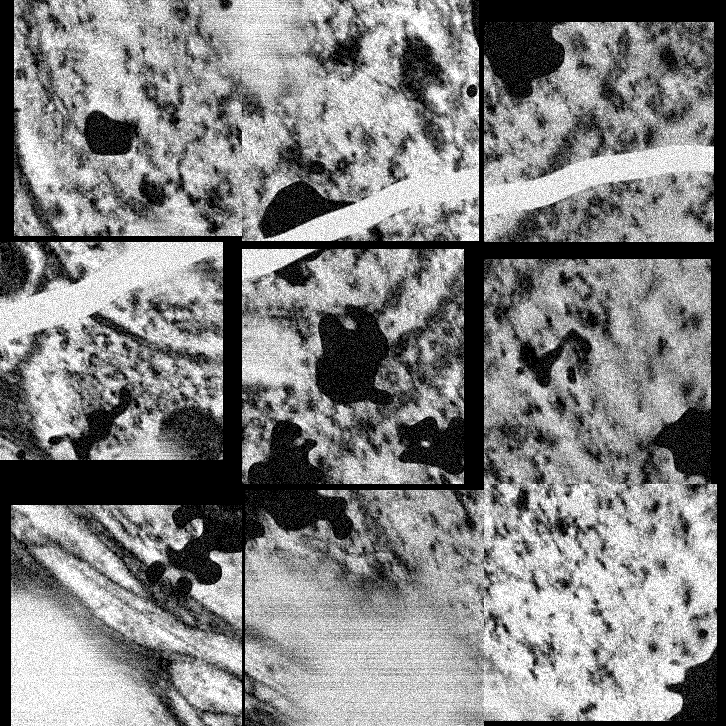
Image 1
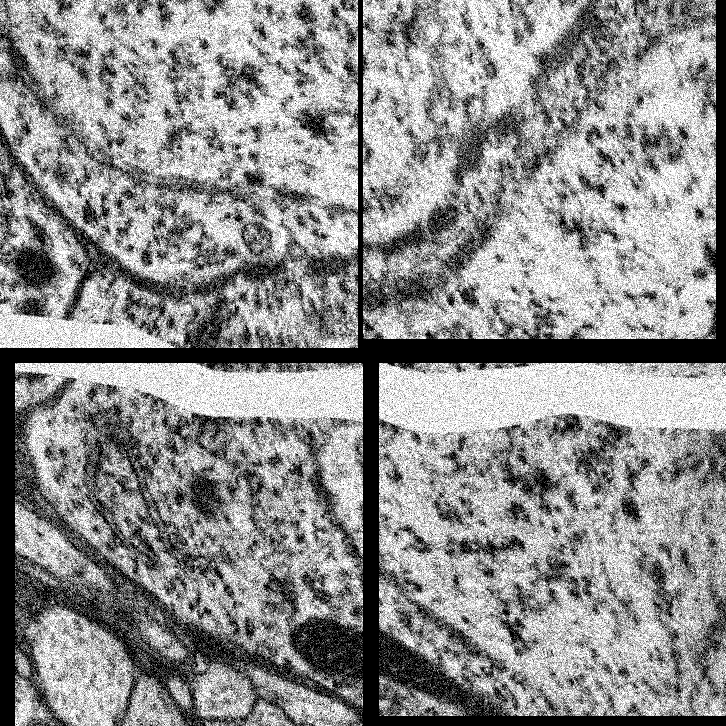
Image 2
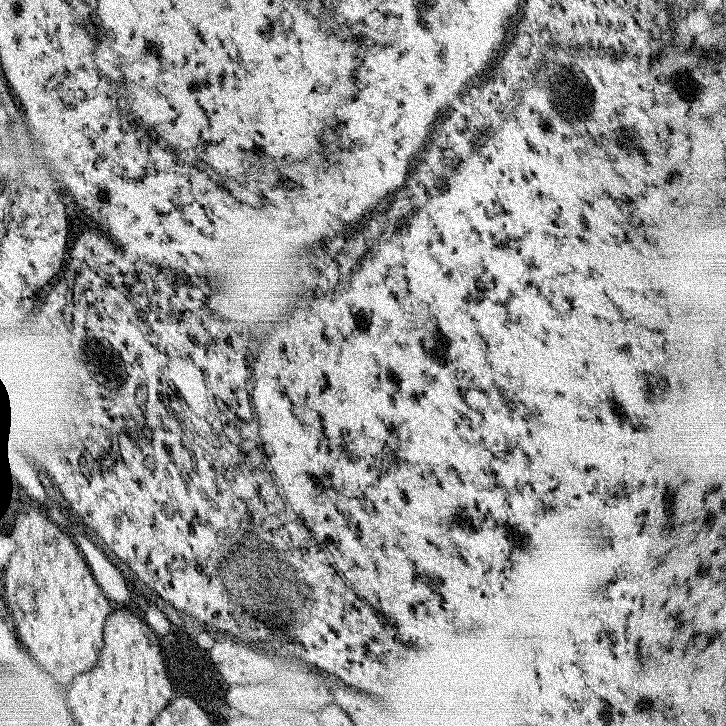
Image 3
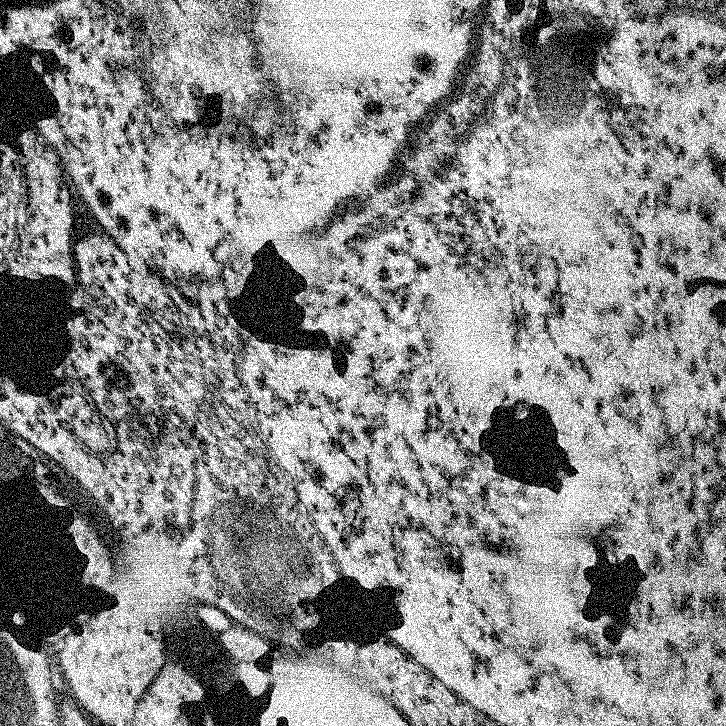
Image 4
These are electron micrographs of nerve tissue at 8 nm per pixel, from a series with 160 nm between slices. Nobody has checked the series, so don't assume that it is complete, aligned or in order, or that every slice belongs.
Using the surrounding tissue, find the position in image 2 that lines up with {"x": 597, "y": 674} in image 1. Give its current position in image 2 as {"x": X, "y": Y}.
{"x": 640, "y": 683}

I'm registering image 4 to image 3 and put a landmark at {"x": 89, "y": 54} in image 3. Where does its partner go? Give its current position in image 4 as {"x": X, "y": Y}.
{"x": 80, "y": 53}

